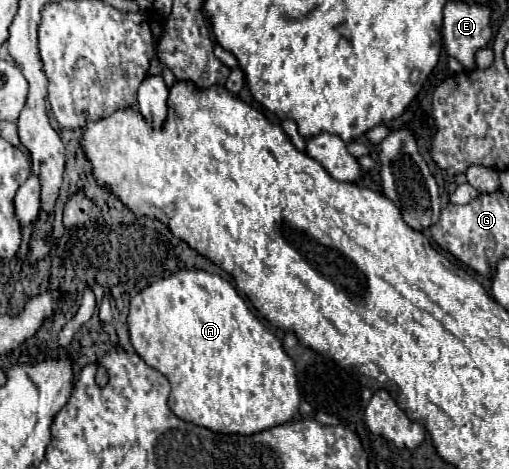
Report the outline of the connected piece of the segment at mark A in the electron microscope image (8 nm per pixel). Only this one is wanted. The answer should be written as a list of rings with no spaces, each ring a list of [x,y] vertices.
[[[179,270],[141,290],[131,300],[127,322],[135,352],[169,380],[169,408],[177,418],[221,434],[255,434],[289,422],[299,410],[301,395],[293,360],[277,336],[249,312],[237,290],[221,276]]]

